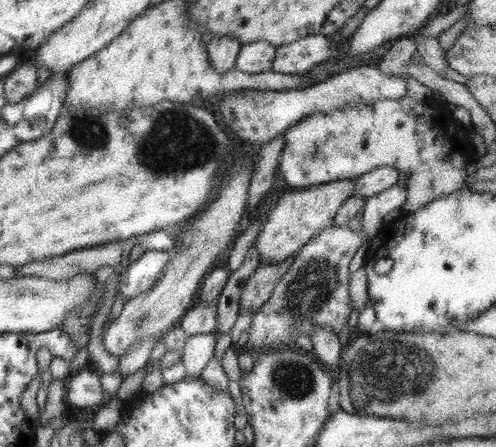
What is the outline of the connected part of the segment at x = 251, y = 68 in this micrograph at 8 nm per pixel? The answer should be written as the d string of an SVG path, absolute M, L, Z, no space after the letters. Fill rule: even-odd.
M266 41L243 44L238 53L235 68L251 75L270 71L275 54L276 47Z

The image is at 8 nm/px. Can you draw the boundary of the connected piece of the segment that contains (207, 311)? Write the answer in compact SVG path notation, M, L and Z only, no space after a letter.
M217 301L195 302L190 309L187 309L178 326L188 337L193 334L210 334L216 330L217 314Z

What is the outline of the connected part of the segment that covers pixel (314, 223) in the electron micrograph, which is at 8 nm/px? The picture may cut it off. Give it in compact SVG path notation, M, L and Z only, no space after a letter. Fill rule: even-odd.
M355 179L330 181L282 194L267 214L264 226L255 240L260 263L279 263L299 250L320 232L332 227L340 207L355 194Z

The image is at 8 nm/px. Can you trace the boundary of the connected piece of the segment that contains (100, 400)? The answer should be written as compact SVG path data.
M78 370L66 379L65 400L68 404L80 408L97 410L104 406L104 389L101 375L90 370Z

